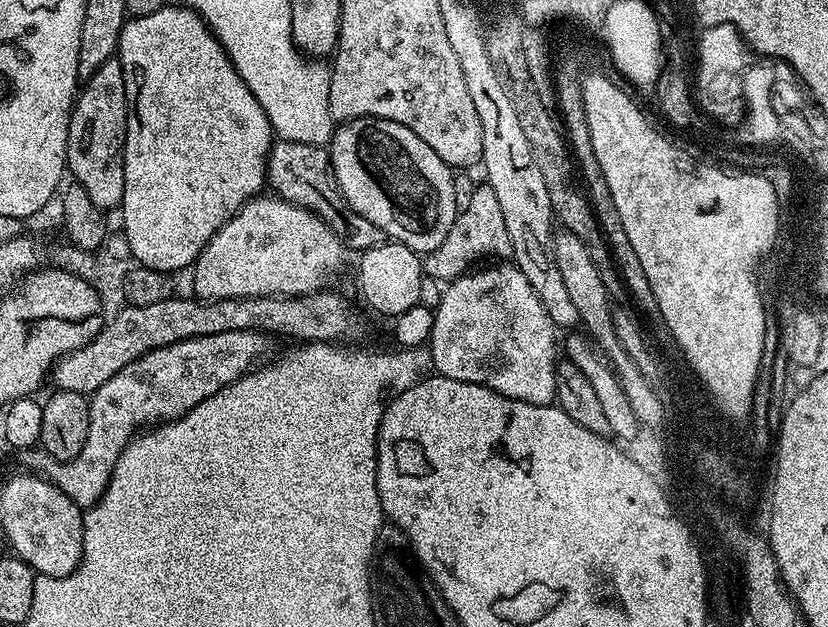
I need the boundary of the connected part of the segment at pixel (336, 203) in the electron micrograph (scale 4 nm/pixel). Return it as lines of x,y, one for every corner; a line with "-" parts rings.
277,139
268,151
266,184
280,199
302,206
318,218
322,218
322,222
326,222
326,226
334,230
334,234
345,249
352,251
353,248
353,253
359,254
385,243
384,231
374,226
370,218
362,218
362,214
358,214
346,202
336,181
336,175
332,169
332,158
327,147
319,148
310,146
306,142

